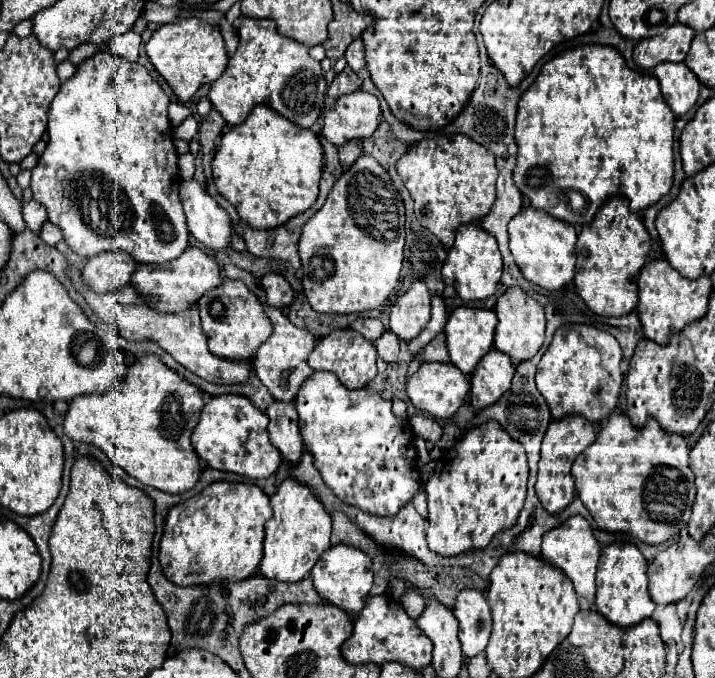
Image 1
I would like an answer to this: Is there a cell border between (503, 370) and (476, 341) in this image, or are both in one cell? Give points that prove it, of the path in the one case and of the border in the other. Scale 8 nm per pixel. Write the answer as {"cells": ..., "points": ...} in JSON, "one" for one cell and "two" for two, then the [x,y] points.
{"cells":"two","points":[[469,377],[480,363],[480,360],[493,347]]}

